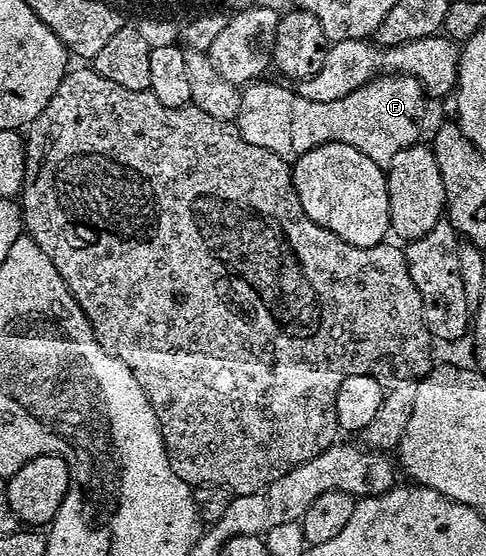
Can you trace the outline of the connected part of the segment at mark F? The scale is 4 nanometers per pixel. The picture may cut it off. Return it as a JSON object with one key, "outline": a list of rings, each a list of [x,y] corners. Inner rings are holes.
{"outline":[[[384,72],[366,83],[362,88],[350,92],[350,96],[342,96],[342,100],[329,102],[315,102],[306,100],[297,94],[295,89],[279,86],[276,82],[257,80],[243,87],[240,96],[240,107],[235,124],[240,135],[250,144],[258,144],[258,148],[266,148],[278,156],[295,160],[301,158],[310,148],[321,146],[326,142],[341,142],[358,148],[370,160],[374,160],[380,167],[387,167],[390,160],[402,148],[417,145],[420,138],[420,109],[423,108],[426,95],[423,86],[417,78],[407,72]]]}

